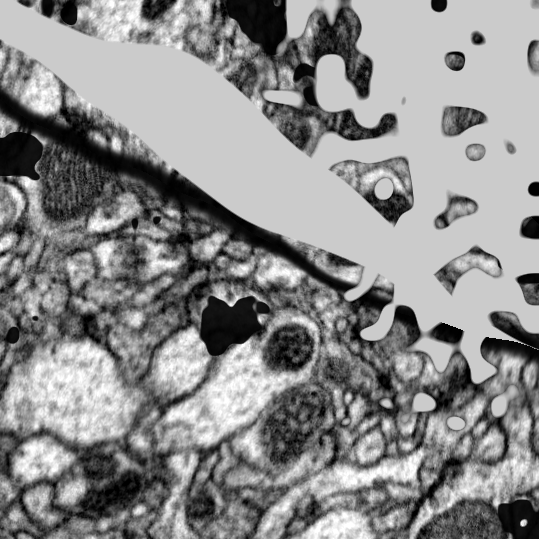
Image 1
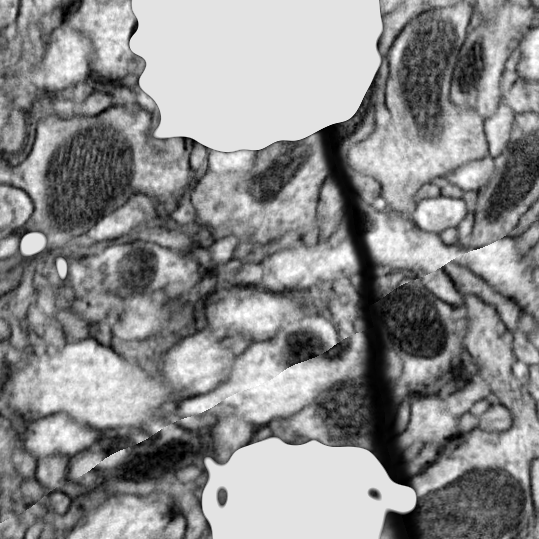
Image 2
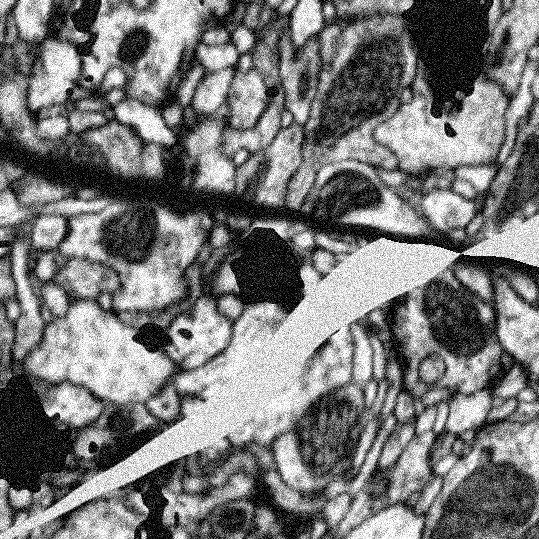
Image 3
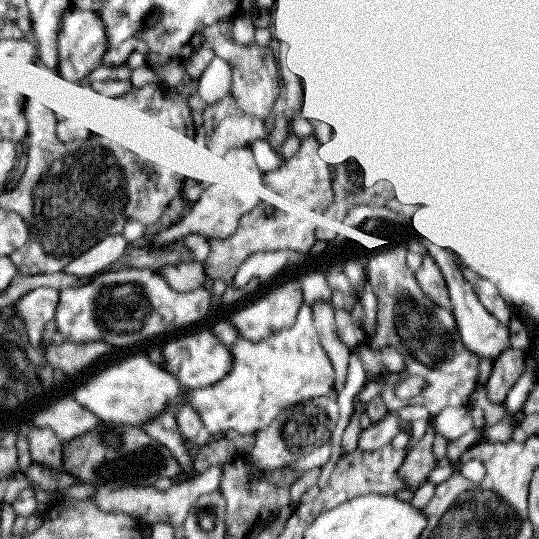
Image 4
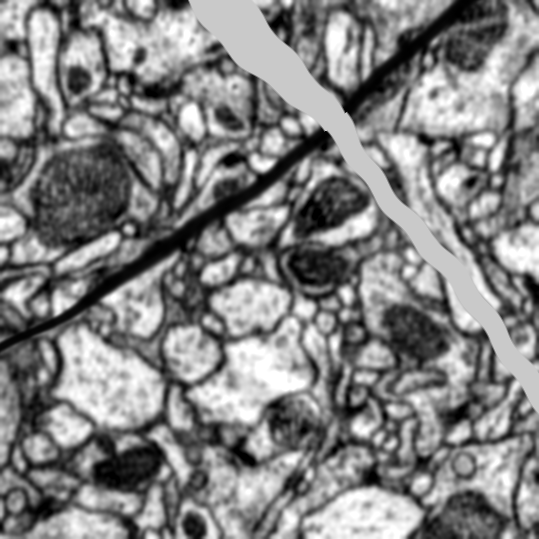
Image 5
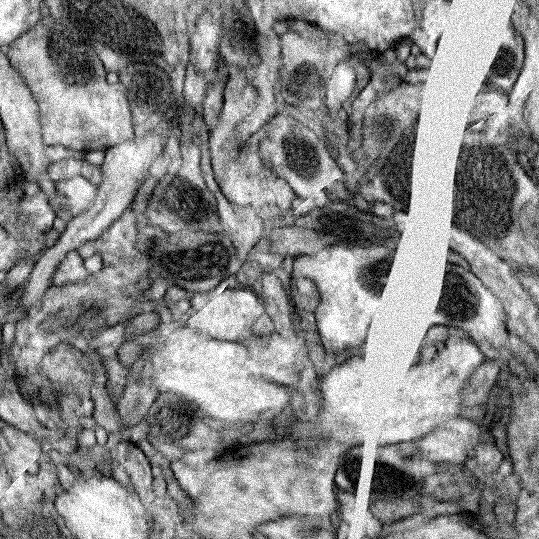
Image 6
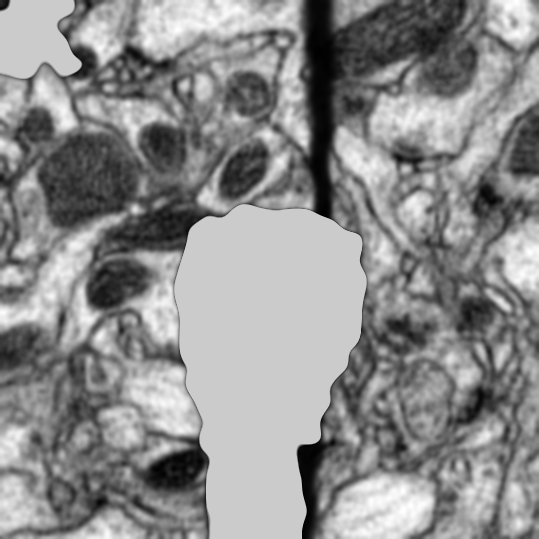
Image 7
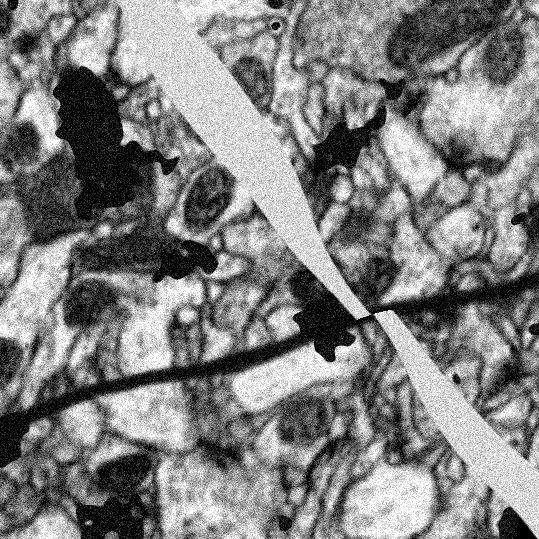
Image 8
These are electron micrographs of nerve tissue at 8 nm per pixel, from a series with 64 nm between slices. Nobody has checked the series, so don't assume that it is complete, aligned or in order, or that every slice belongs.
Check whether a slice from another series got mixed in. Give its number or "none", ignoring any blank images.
none

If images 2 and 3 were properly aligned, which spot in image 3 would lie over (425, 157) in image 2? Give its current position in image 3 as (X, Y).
(443, 147)

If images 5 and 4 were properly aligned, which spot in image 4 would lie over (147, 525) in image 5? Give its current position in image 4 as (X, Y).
(158, 525)

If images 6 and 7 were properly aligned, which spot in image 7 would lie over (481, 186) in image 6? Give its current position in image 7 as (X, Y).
(78, 174)

